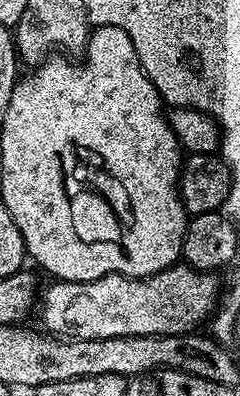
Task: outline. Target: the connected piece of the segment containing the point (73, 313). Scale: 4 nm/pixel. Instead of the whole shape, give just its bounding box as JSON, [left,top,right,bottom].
[40,263,220,339]

